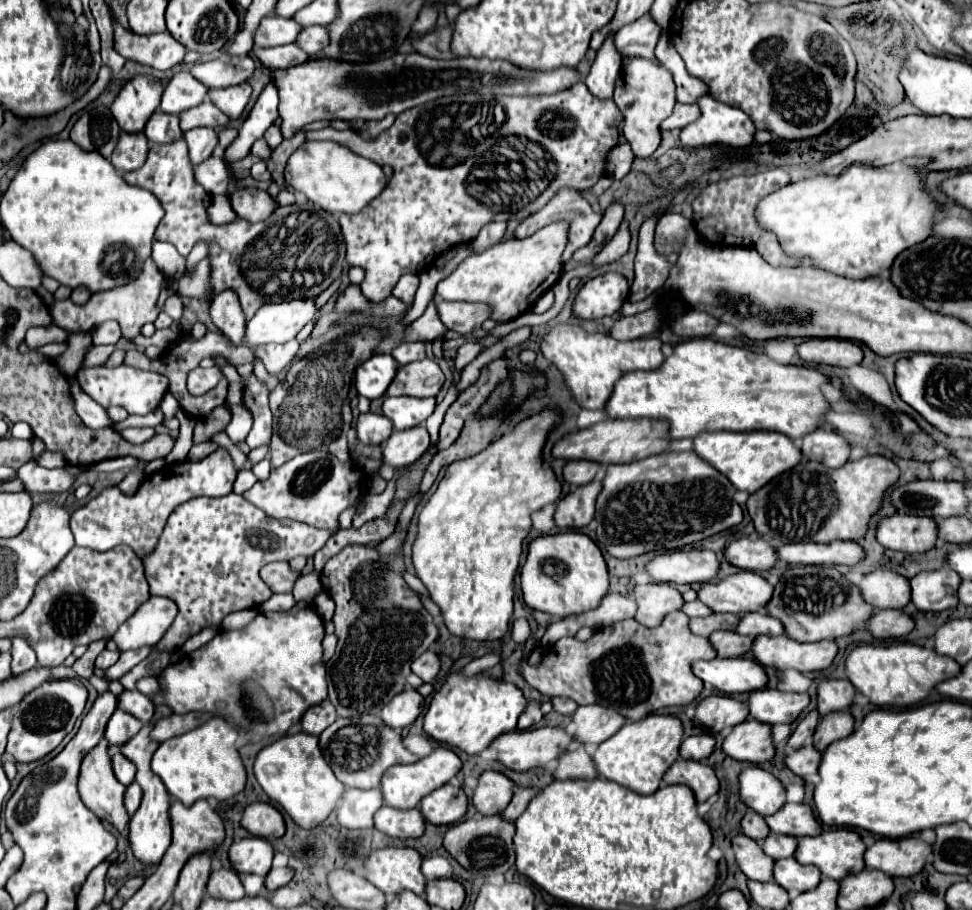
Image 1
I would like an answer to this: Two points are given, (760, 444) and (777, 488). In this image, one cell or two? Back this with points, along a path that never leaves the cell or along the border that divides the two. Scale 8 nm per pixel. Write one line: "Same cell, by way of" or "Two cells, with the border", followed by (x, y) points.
Two cells, with the border (746, 505), (752, 493), (761, 489), (774, 477), (789, 471), (802, 459)

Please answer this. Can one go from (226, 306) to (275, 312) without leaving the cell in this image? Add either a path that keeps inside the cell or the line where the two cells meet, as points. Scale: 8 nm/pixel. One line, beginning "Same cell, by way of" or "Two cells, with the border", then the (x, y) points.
Two cells, with the border (235, 344), (241, 341), (241, 338), (243, 337), (245, 331), (247, 320)

